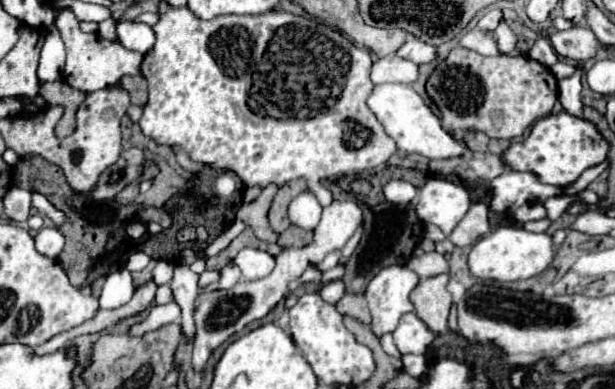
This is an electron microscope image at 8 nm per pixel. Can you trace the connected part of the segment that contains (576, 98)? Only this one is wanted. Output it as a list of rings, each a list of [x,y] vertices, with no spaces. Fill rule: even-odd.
[[[578,64],[576,71],[570,78],[564,78],[558,82],[558,100],[562,102],[564,110],[568,110],[570,114],[582,118],[582,83],[581,77],[584,73],[584,68]]]

